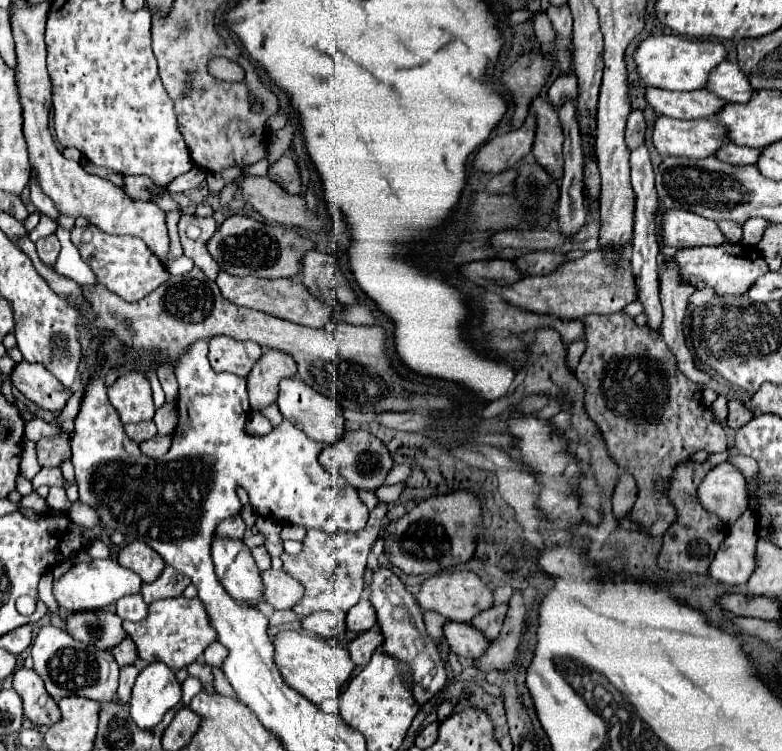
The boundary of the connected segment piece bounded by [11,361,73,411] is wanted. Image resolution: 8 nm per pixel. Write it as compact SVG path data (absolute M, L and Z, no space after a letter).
M21 361L15 365L11 373L13 385L37 407L47 411L61 411L69 397L73 395L73 389L65 389L53 373L49 373L43 365L33 365L27 361Z

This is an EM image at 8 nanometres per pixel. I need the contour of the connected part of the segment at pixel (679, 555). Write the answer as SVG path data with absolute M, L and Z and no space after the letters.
M719 453L719 455L709 455L709 459L705 463L695 463L695 461L685 461L679 463L673 469L673 475L669 479L669 487L665 489L665 497L669 499L669 503L675 507L677 511L677 519L671 523L671 527L667 529L667 533L663 535L663 547L659 551L657 563L663 571L671 571L671 573L707 573L709 561L715 557L719 545L723 543L725 535L727 535L727 527L725 523L707 513L699 501L697 501L697 487L701 483L701 479L705 477L705 473L715 465L715 463L723 463L729 457L729 453Z

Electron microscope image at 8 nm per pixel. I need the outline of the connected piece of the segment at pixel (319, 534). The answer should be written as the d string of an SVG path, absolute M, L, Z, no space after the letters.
M379 503L369 513L369 521L365 529L359 533L323 533L323 531L309 529L303 543L303 553L281 555L283 571L295 577L305 587L301 601L293 607L297 615L309 615L313 611L347 611L359 601L365 589L363 573L365 573L367 553L379 535L385 513L387 513L387 505Z

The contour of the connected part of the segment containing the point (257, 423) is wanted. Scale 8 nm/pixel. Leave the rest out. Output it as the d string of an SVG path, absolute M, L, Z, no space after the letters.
M255 413L255 415L247 421L245 431L247 431L249 435L267 435L267 433L273 431L273 425L271 425L263 415Z

